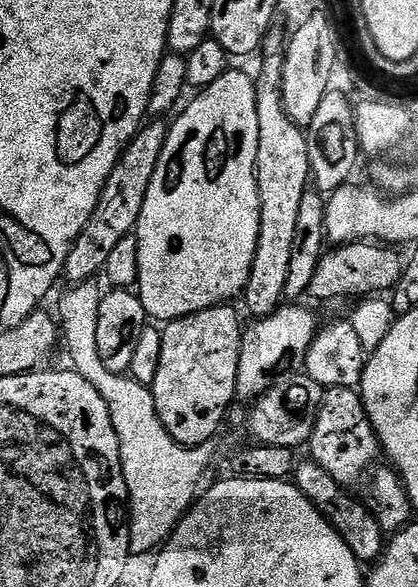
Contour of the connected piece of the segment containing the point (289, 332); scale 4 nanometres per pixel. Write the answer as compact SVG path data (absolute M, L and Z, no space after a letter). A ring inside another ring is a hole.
M283 304L273 310L266 318L257 319L255 326L247 325L242 332L240 364L238 365L239 399L253 400L274 385L277 370L289 371L305 363L306 354L312 348L320 329L318 318L302 304ZM289 366L294 366L290 367Z

